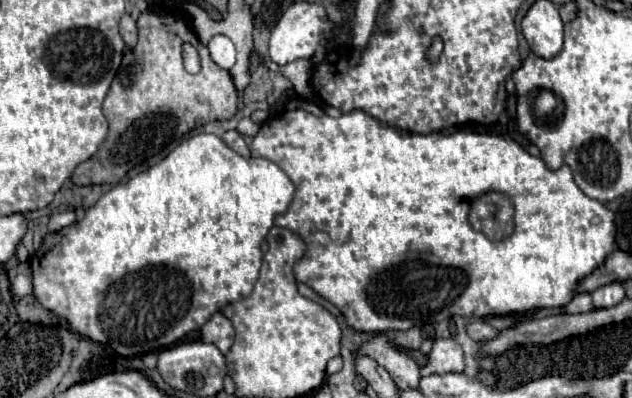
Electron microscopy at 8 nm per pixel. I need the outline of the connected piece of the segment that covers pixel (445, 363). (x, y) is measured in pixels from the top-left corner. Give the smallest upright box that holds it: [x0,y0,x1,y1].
[421,338,463,376]

